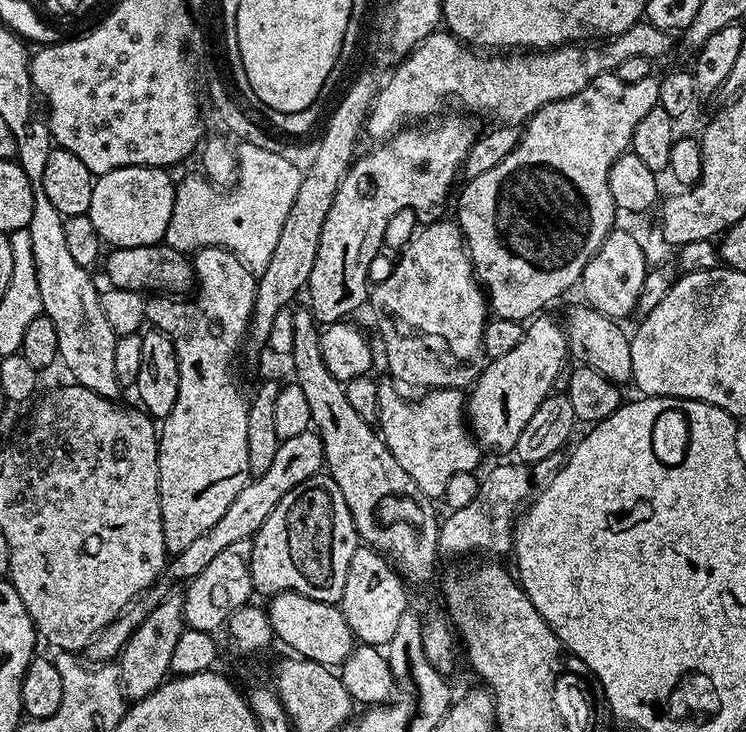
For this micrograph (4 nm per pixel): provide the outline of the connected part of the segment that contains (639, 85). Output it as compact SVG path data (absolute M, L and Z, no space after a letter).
M612 72L601 74L578 94L545 104L528 117L514 150L494 170L486 170L486 174L478 174L463 185L454 220L496 316L527 321L543 313L551 300L579 281L582 270L617 223L618 209L608 185L612 164L631 149L634 126L638 126L642 114L659 105L659 85L655 75L631 84Z

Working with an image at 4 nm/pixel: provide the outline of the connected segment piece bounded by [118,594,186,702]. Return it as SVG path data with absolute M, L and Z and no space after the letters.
M165 595L158 606L148 609L146 618L134 630L132 637L124 643L124 649L118 657L120 681L129 701L146 698L169 679L172 672L170 654L174 654L174 646L178 646L178 638L182 638L185 627L183 595Z

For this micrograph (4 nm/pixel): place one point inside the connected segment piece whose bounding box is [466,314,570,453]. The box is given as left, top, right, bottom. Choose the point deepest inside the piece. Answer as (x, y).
(504, 397)

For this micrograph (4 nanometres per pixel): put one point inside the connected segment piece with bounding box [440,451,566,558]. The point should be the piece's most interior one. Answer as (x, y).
(486, 524)

